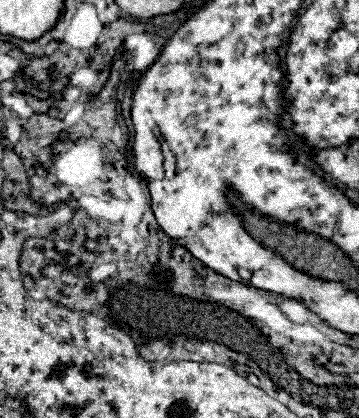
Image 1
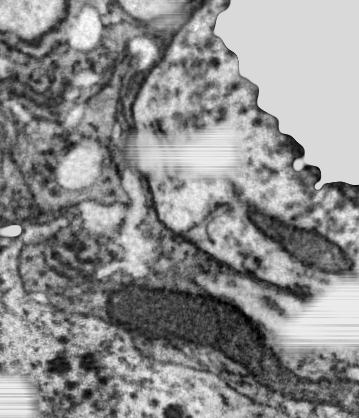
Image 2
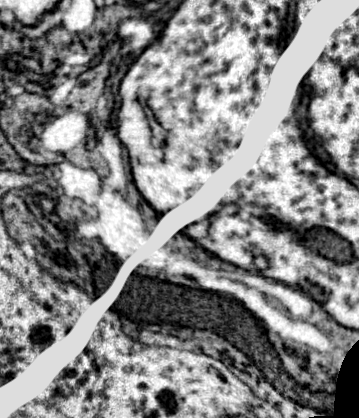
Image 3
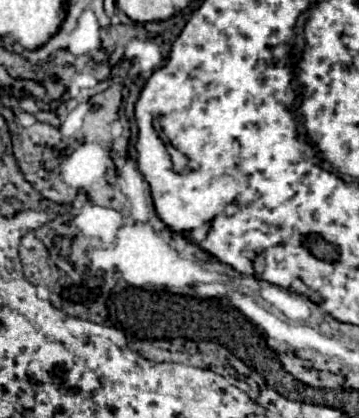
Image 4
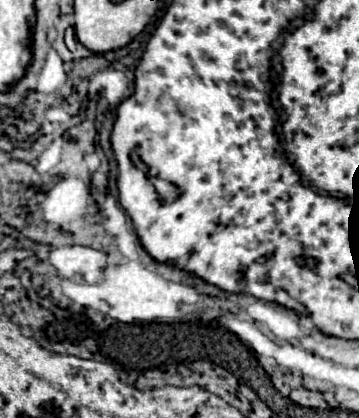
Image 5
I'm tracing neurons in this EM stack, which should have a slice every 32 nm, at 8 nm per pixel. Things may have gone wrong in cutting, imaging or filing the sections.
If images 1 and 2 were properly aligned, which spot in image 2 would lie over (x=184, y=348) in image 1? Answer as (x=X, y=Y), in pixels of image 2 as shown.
(x=181, y=350)

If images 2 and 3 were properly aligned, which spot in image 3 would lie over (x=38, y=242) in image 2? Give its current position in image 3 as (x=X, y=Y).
(x=20, y=191)

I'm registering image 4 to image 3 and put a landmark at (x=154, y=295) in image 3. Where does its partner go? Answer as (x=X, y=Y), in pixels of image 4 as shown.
(x=162, y=309)

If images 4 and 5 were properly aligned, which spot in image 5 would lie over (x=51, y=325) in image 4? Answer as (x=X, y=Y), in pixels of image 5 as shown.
(x=39, y=361)

